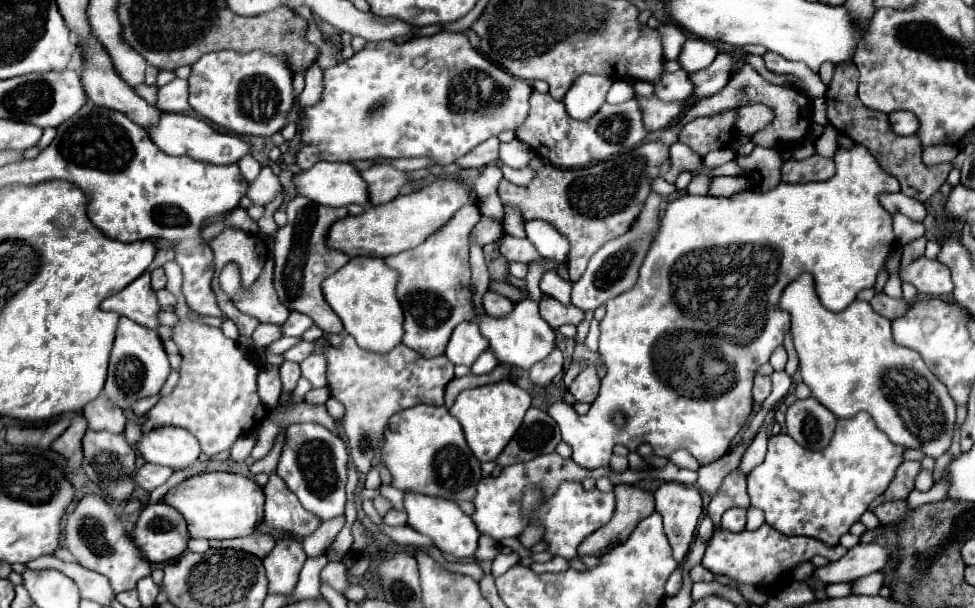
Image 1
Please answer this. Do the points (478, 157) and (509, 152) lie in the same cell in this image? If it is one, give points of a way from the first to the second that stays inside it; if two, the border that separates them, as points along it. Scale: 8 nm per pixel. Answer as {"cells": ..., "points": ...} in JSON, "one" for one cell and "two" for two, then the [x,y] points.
{"cells":"two","points":[[498,163],[499,146],[501,142]]}

